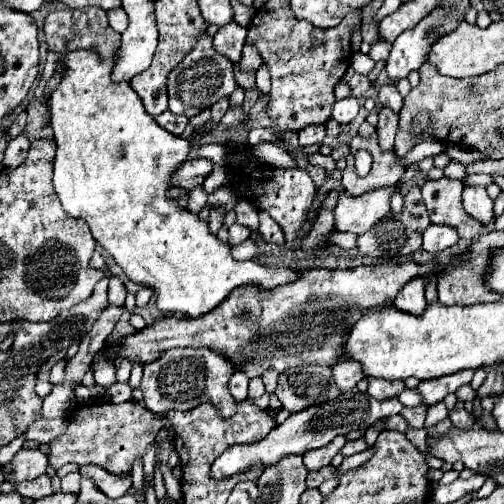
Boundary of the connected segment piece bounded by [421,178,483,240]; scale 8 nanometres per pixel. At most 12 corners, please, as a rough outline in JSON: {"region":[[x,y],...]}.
{"region":[[427,180],[421,188],[433,224],[453,226],[463,240],[483,224],[461,204],[463,182]]}

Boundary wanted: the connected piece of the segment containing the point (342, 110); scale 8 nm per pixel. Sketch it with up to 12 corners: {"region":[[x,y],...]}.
{"region":[[353,96],[333,104],[331,118],[339,124],[351,124],[359,112]]}

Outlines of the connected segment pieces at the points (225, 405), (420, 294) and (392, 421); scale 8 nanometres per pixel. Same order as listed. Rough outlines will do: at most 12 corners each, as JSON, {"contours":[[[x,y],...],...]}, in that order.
{"contours":[[[173,348],[143,368],[155,414],[211,402],[233,416],[233,364],[209,348]],[[423,280],[403,286],[393,304],[401,312],[423,314]],[[401,414],[385,420],[387,430],[407,432],[409,424]]]}

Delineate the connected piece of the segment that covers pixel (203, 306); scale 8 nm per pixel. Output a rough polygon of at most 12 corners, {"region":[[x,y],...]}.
{"region":[[67,52],[55,192],[159,310],[197,318],[291,268],[233,260],[167,198],[189,142],[119,58]]}

